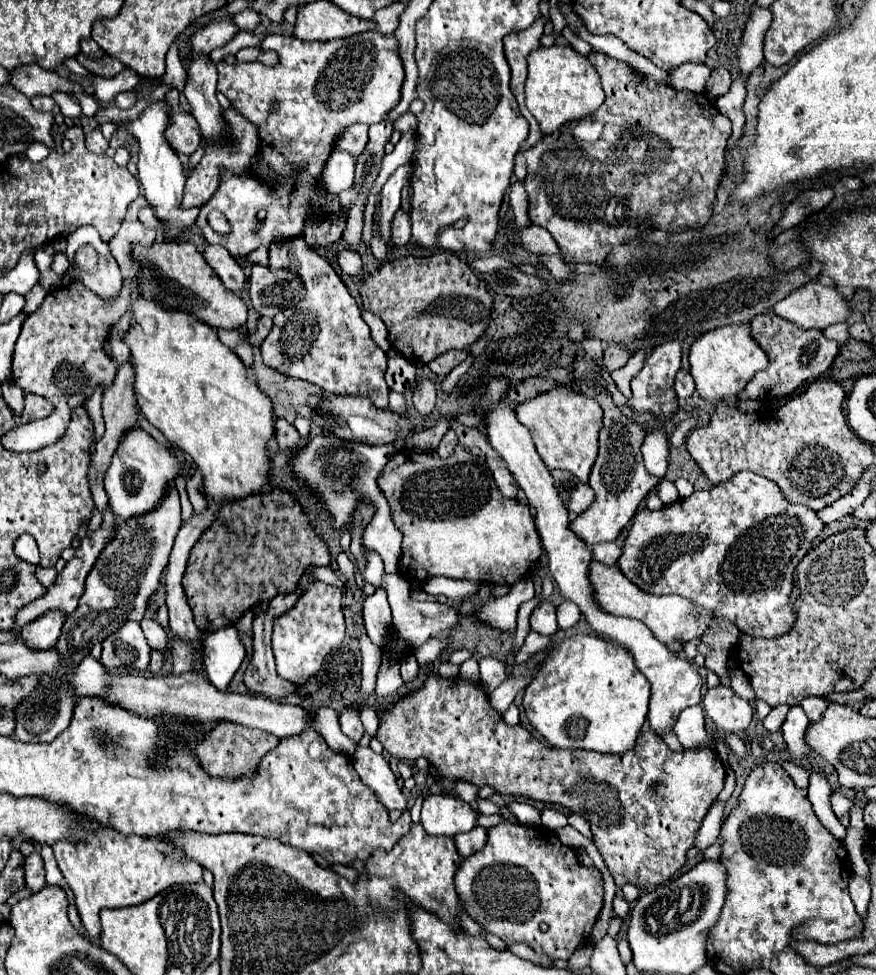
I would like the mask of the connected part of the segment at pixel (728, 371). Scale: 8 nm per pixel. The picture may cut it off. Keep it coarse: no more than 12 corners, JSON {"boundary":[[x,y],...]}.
{"boundary":[[749,324],[705,332],[689,350],[705,400],[731,406],[767,368]]}

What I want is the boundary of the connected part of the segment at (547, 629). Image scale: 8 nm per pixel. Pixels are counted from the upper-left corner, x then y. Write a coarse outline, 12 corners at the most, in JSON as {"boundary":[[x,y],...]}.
{"boundary":[[541,602],[531,614],[531,628],[539,634],[557,632],[555,606]]}

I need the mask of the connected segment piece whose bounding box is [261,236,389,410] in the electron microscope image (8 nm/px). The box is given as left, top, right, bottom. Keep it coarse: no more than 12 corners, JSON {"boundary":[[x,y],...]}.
{"boundary":[[303,236],[271,244],[305,300],[273,318],[263,362],[387,408],[387,354]]}

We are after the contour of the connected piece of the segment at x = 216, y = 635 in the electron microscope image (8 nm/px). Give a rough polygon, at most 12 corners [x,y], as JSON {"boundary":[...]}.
{"boundary":[[235,626],[207,634],[203,666],[227,690],[245,648]]}

